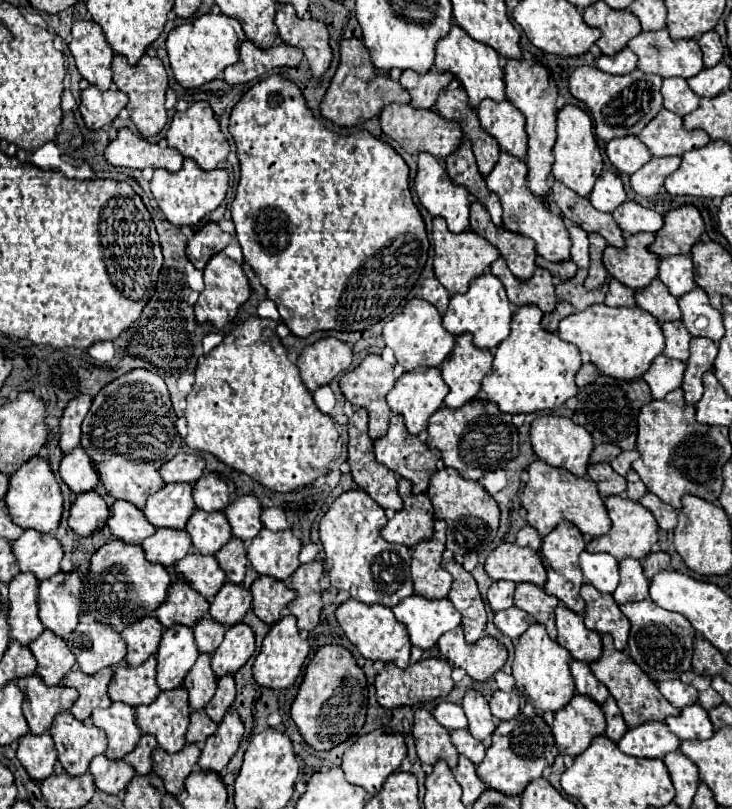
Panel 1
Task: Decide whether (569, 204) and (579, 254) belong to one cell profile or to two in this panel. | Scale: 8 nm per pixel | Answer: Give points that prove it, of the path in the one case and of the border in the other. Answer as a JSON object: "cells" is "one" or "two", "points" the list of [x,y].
{"cells":"two","points":[[566,221],[574,222],[577,226],[581,227],[581,230],[584,230],[586,231],[586,233],[589,234]]}

